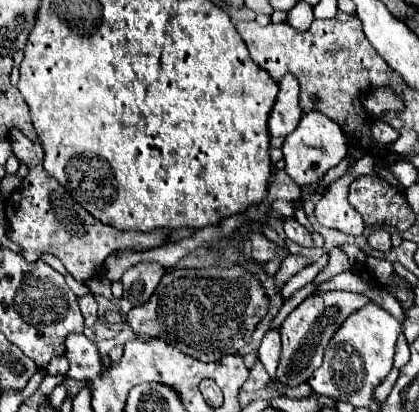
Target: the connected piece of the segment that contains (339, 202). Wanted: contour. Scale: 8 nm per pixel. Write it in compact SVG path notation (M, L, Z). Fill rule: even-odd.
M365 154L357 160L352 168L337 181L331 183L327 195L323 195L315 205L315 217L323 227L337 229L347 235L361 235L365 229L363 219L351 205L347 203L347 191L349 185L355 180L355 176L364 175L364 167L374 167L371 155Z

